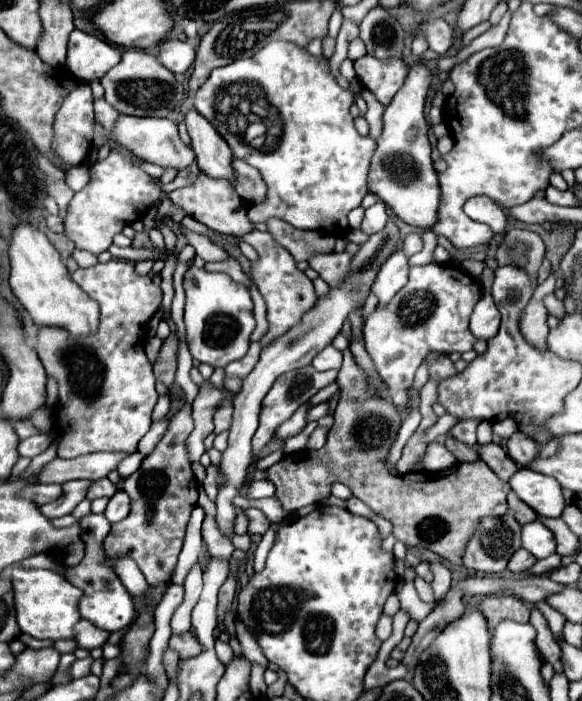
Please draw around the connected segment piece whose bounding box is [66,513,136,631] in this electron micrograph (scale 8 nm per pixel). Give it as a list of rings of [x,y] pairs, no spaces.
[[[86,515],[82,521],[80,521],[80,527],[82,527],[82,541],[85,544],[85,556],[80,562],[80,565],[76,567],[68,567],[68,575],[66,579],[80,587],[84,591],[82,595],[82,601],[80,601],[80,615],[88,621],[92,621],[96,627],[100,629],[106,629],[106,631],[120,631],[120,629],[128,629],[132,623],[134,623],[134,617],[136,617],[136,607],[134,607],[134,601],[132,597],[128,595],[128,591],[122,587],[122,585],[112,585],[112,581],[120,581],[112,569],[104,567],[101,564],[105,559],[104,549],[102,549],[102,541],[104,537],[110,533],[110,523],[104,515]]]

